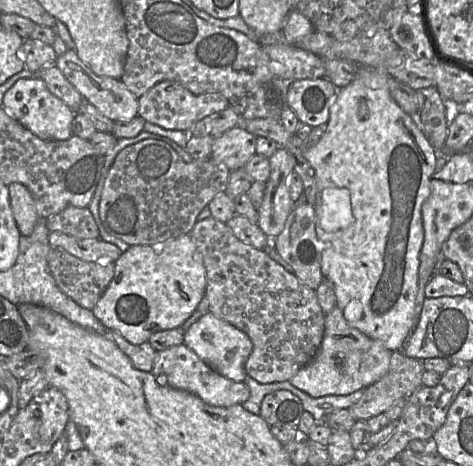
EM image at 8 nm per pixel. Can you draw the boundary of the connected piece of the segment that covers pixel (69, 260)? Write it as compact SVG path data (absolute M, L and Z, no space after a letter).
M52 247L48 265L59 289L80 306L93 310L113 279L115 262L85 261Z

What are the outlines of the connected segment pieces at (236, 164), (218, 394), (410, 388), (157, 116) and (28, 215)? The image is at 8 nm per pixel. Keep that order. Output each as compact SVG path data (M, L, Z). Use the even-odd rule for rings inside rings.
M234 127L212 141L210 158L230 171L245 167L256 154L257 137L242 127Z
M184 343L157 352L151 372L156 378L165 376L168 381L167 385L193 393L208 405L230 407L243 404L250 397L250 388L244 381L237 382L221 375Z
M392 352L387 373L364 389L362 397L349 410L357 420L368 420L385 413L395 401L408 399L422 386L424 360Z
M177 81L157 83L138 98L138 116L167 130L190 131L200 120L229 107L229 100L221 93L193 94Z
M19 182L9 184L8 192L11 209L20 233L24 236L31 235L35 225L41 218L37 212L31 192Z

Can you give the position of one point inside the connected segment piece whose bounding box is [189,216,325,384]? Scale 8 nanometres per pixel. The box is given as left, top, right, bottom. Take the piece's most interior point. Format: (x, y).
(245, 287)

